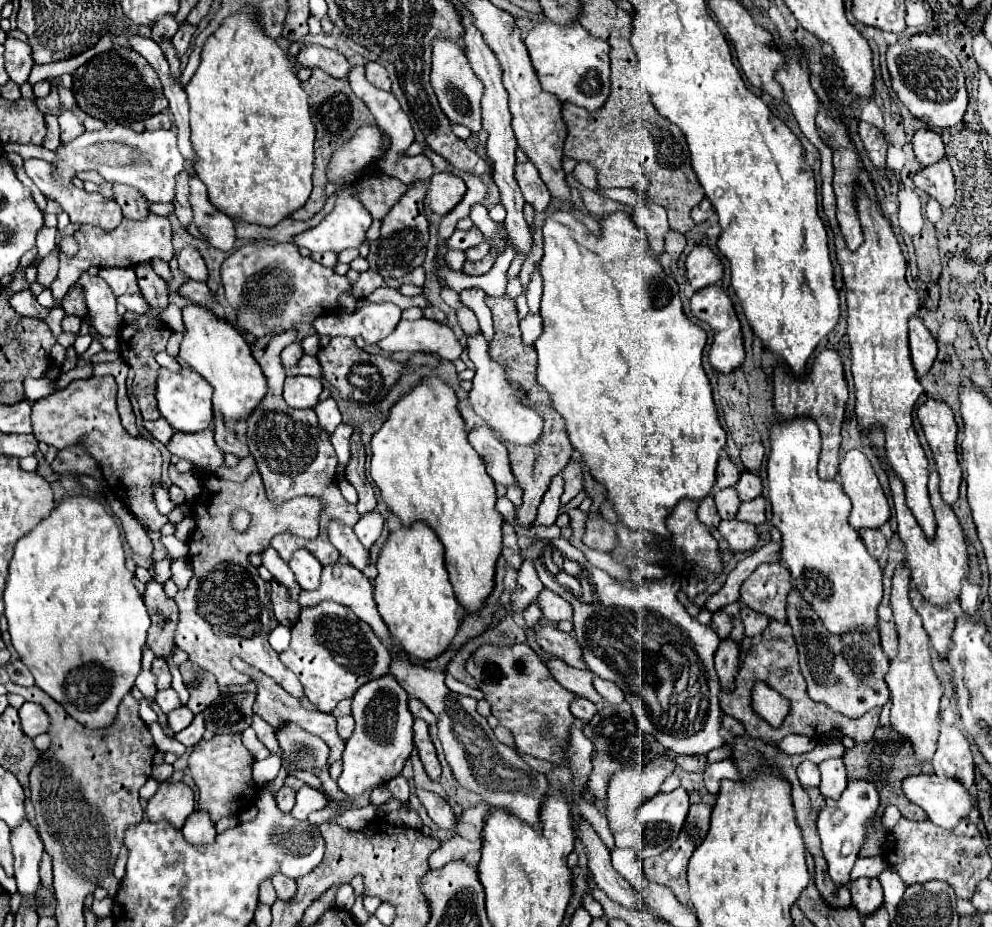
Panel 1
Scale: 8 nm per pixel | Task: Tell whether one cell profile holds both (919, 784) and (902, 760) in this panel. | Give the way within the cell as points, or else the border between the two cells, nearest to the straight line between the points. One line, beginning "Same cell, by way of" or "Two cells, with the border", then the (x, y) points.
Two cells, with the border (928, 820), (926, 811), (906, 797), (903, 790), (903, 782), (908, 777), (914, 775), (935, 774)

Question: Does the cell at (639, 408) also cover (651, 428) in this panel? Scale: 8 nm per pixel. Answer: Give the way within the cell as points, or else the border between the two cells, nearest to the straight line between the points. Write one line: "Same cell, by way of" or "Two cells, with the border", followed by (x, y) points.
Same cell, by way of (645, 417)

